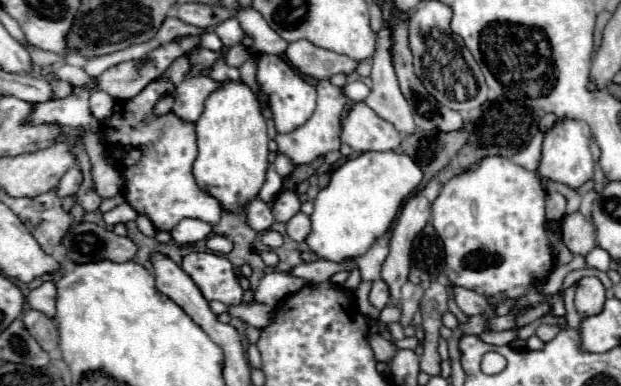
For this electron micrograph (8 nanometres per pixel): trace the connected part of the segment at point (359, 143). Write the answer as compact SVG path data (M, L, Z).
M351 102L347 116L341 120L341 142L355 152L395 150L401 144L397 130L365 102Z

